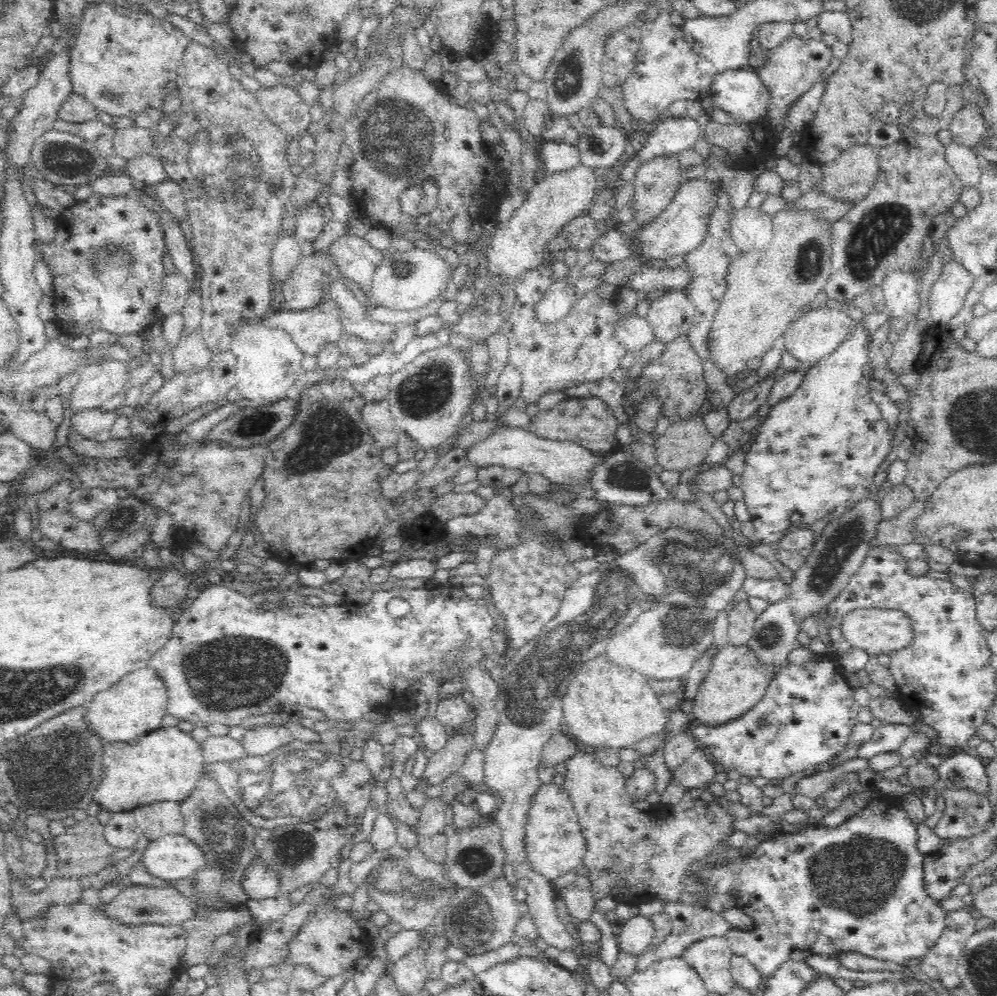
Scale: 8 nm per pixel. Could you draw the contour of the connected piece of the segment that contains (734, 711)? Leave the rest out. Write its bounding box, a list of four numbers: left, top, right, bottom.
[686,642,778,726]

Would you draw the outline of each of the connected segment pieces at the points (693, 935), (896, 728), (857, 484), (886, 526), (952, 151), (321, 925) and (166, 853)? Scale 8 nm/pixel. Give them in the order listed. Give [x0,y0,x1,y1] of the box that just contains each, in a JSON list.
[[636,903,731,970],[857,724,914,758],[740,319,895,543],[876,501,925,545],[945,141,979,185],[286,902,370,978],[141,833,210,881]]

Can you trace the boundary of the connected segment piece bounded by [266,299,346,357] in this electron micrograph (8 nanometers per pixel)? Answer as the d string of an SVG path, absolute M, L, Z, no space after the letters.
M325 299L311 309L299 311L277 307L271 311L269 318L266 318L266 323L284 327L306 357L318 357L328 346L337 346L340 338L346 333L344 320L342 320L342 305L338 299Z

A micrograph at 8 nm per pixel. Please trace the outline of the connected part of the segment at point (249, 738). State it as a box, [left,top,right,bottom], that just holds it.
[241,724,293,755]

